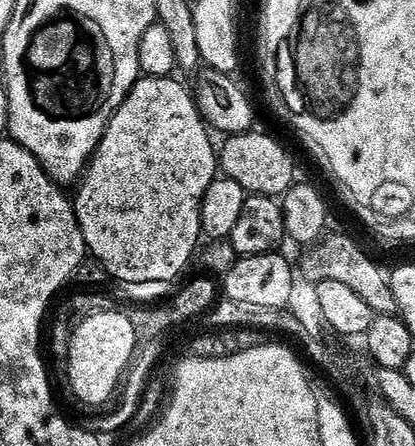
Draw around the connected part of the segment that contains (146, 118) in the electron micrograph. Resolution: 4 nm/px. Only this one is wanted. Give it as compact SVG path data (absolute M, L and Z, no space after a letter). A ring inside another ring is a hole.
M143 76L131 87L131 92L125 102L119 107L114 118L109 122L105 134L99 140L99 148L78 185L79 197L74 197L75 216L79 219L79 229L83 231L83 241L87 243L88 253L103 264L112 281L120 280L123 284L167 284L175 280L187 268L195 247L201 241L202 200L205 198L209 186L217 179L217 148L211 145L212 133L209 131L199 107L196 97L183 84L178 84L175 78L165 76Z

